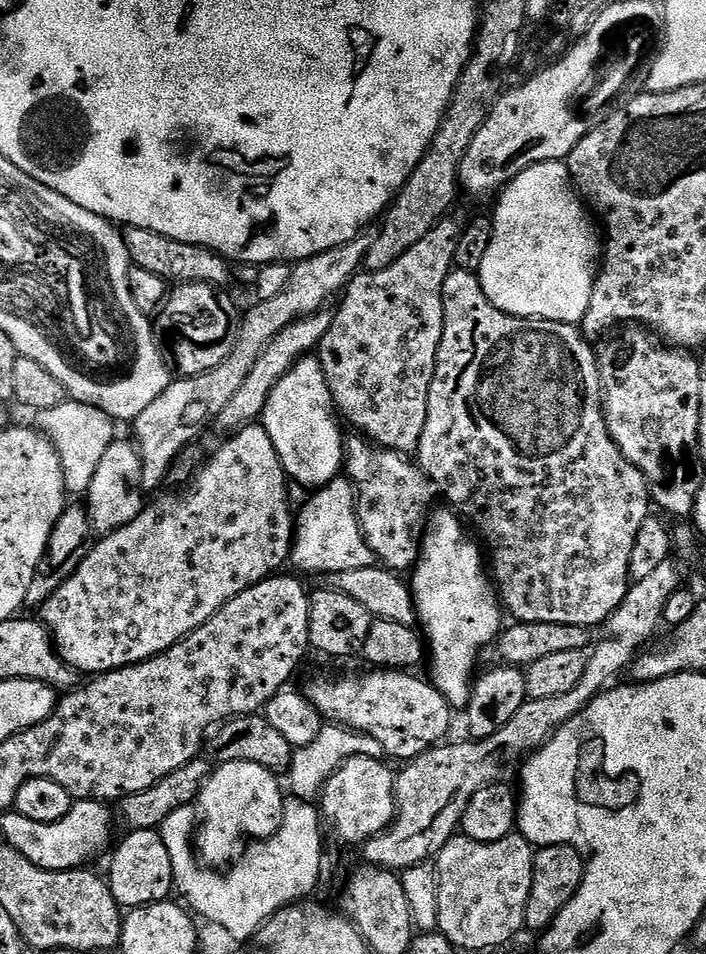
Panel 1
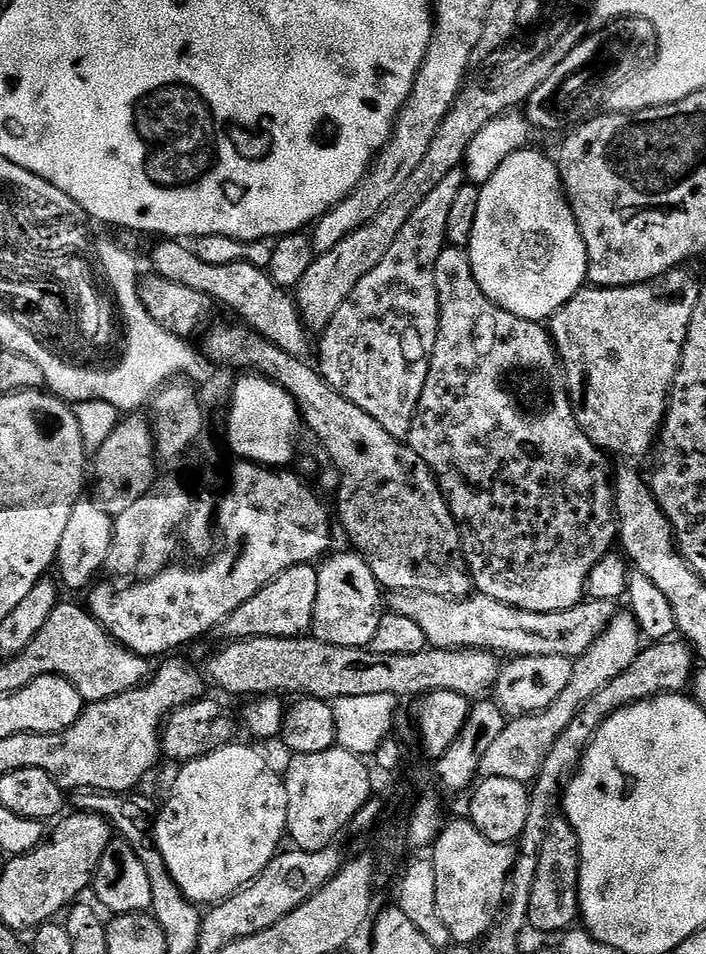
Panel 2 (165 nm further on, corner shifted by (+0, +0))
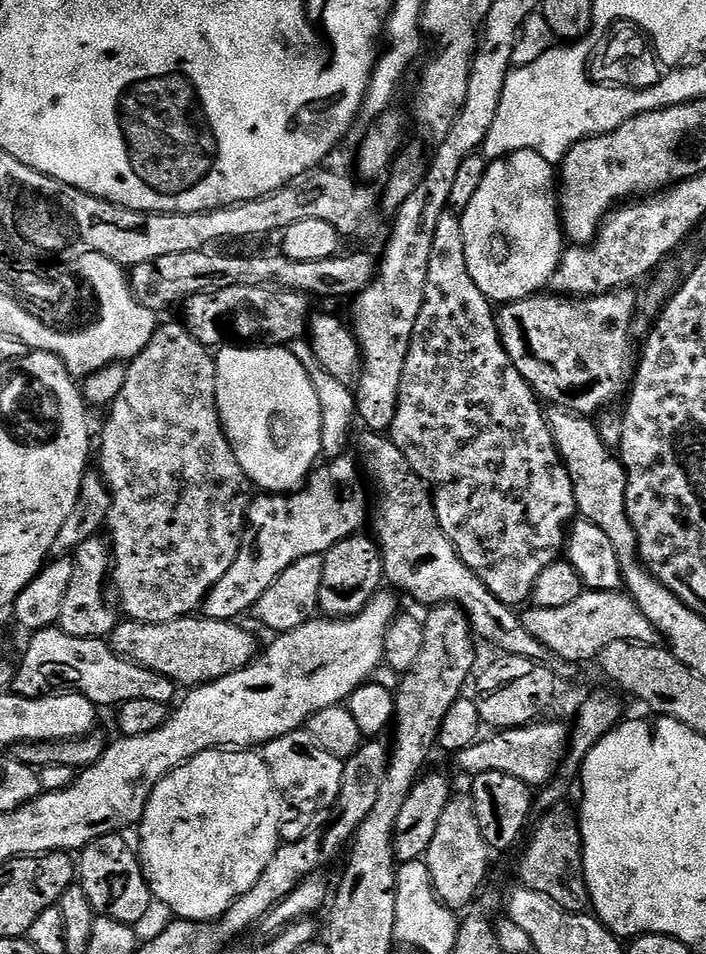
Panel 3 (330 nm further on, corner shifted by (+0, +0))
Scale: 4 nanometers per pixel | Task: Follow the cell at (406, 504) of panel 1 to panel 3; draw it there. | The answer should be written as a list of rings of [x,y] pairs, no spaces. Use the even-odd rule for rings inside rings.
[[[361,431],[360,452],[364,455],[362,468],[367,483],[376,491],[374,511],[370,516],[370,528],[380,546],[380,560],[384,563],[384,580],[392,583],[393,589],[401,588],[423,606],[459,604],[472,624],[472,631],[481,641],[493,644],[497,653],[518,658],[530,658],[556,675],[557,681],[576,680],[582,671],[581,665],[558,658],[554,650],[542,646],[511,604],[504,604],[468,569],[458,550],[446,538],[442,526],[438,526],[436,506],[427,484],[420,479],[406,462],[406,454],[387,435]]]

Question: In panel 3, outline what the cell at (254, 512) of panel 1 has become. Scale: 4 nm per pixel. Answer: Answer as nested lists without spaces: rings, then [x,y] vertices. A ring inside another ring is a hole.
[[[351,455],[339,456],[336,460],[321,463],[309,476],[307,485],[298,492],[287,494],[260,494],[252,501],[248,508],[248,518],[244,530],[244,537],[238,550],[238,558],[234,558],[234,566],[226,570],[226,578],[210,590],[202,605],[202,612],[209,620],[231,620],[243,612],[251,613],[255,609],[258,598],[266,594],[270,582],[282,574],[298,558],[310,558],[311,556],[323,556],[329,552],[338,542],[342,542],[347,536],[355,536],[365,527],[370,516],[370,500],[364,497],[366,484],[362,479],[362,468],[359,463],[351,460]]]

